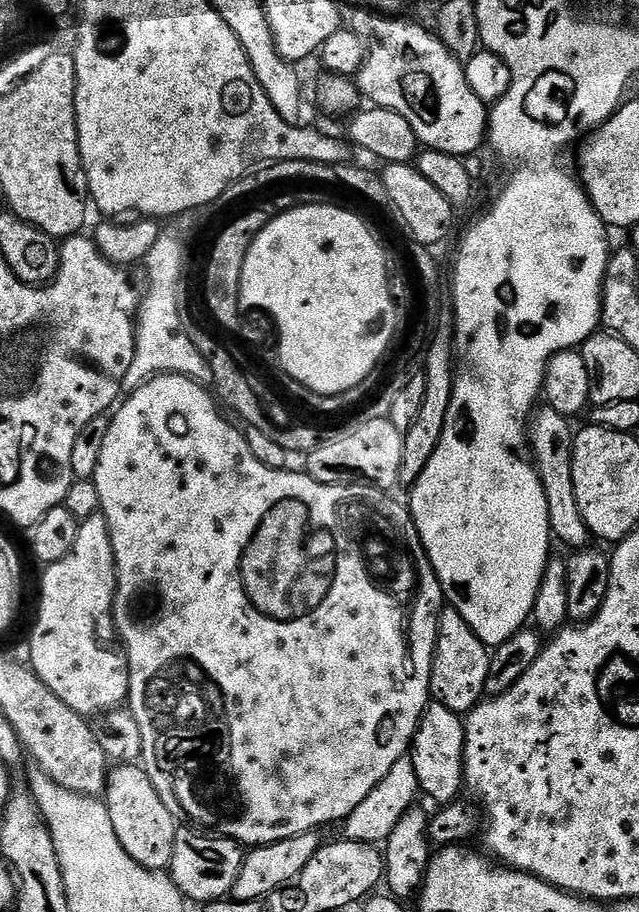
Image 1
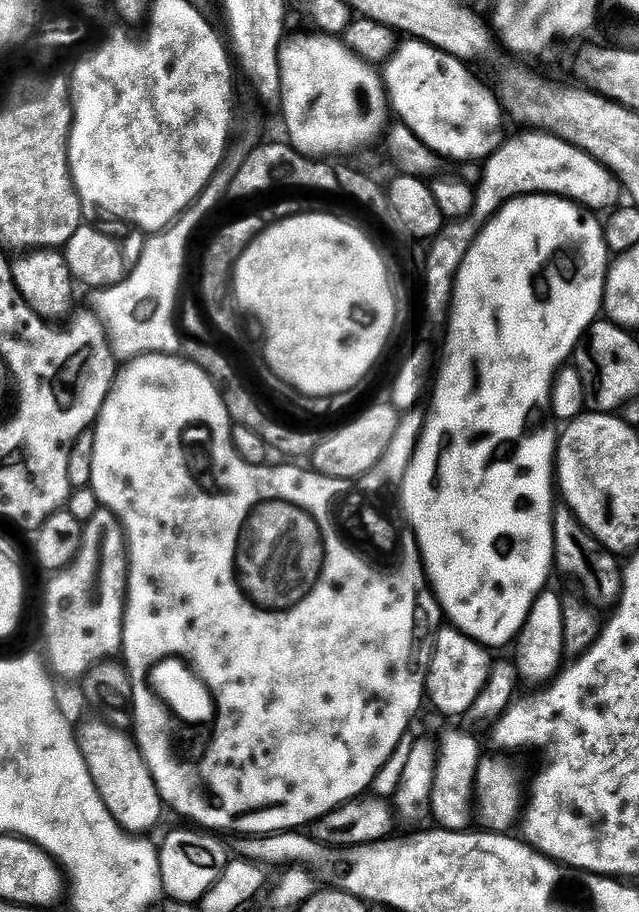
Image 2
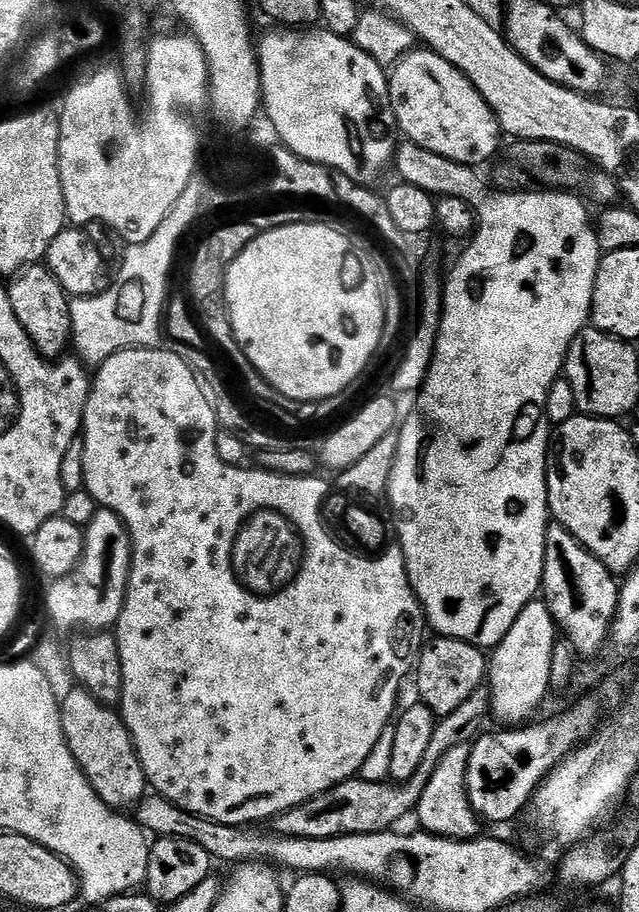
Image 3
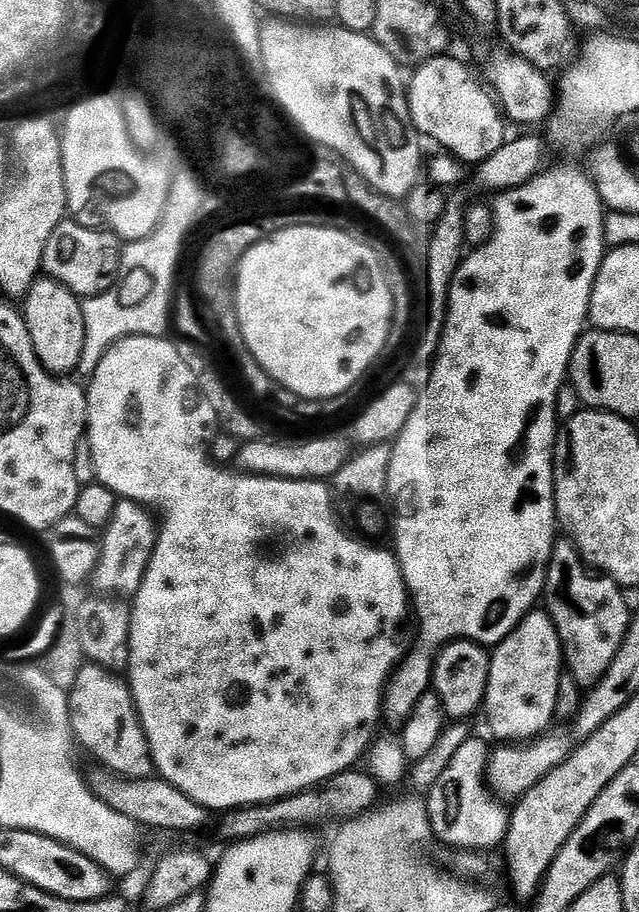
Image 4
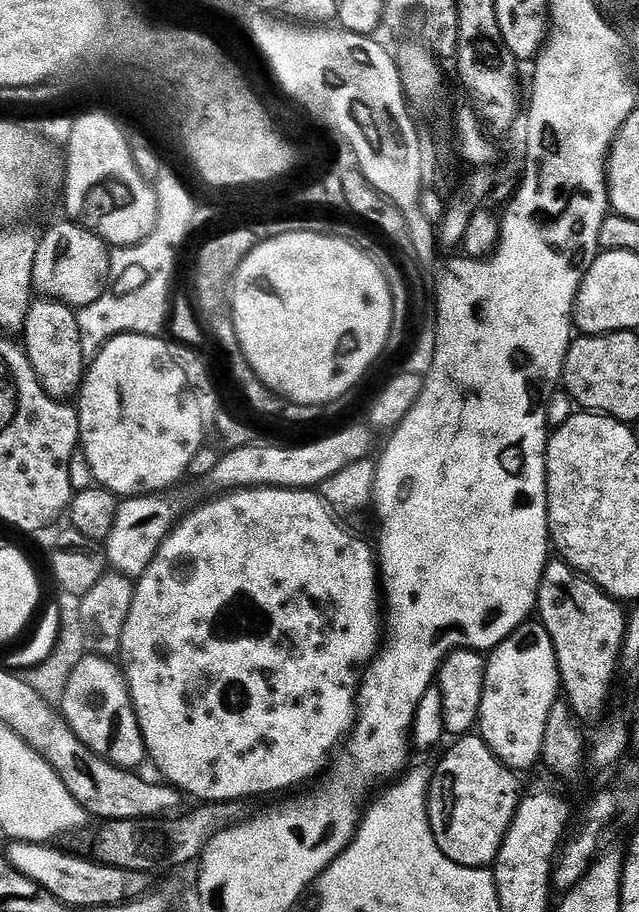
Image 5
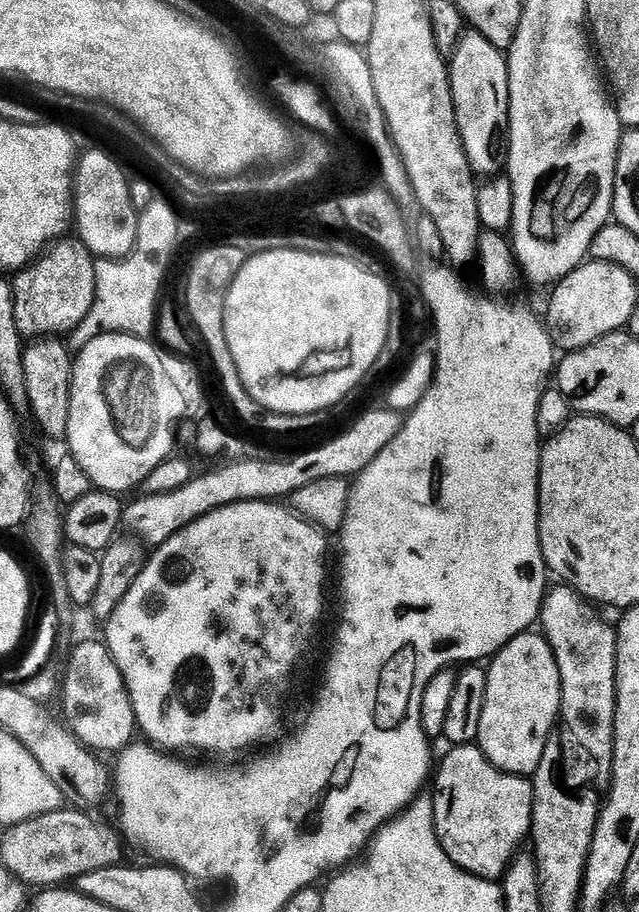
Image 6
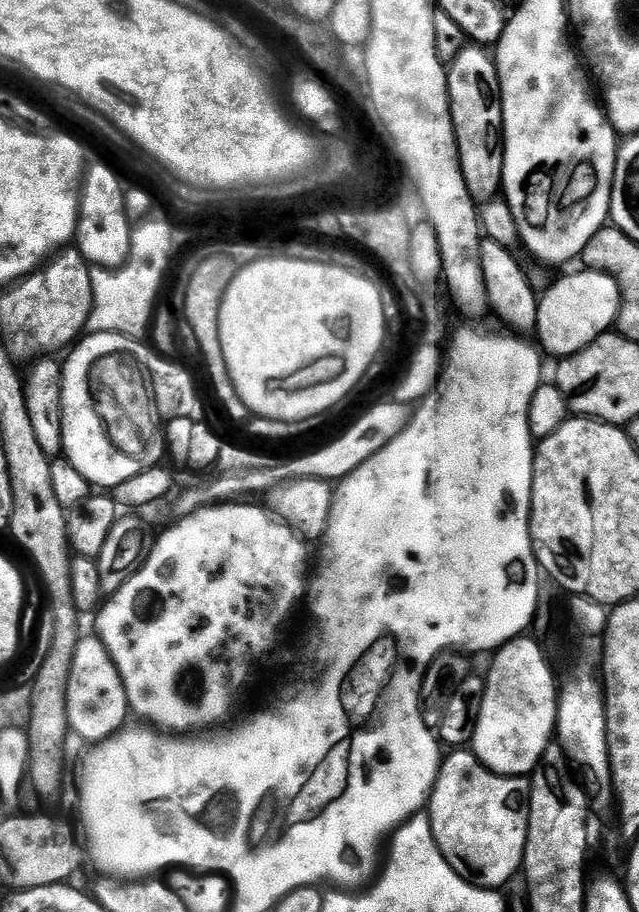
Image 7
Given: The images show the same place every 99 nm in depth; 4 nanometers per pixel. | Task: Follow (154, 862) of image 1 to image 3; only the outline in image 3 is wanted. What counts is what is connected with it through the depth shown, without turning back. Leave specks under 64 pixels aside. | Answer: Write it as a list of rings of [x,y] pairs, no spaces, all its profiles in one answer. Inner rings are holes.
[[[76,686],[67,697],[60,700],[62,730],[68,740],[72,757],[80,765],[80,769],[84,771],[84,777],[92,784],[92,789],[102,798],[102,802],[106,802],[109,808],[128,810],[124,808],[130,807],[129,809],[131,809],[133,806],[139,805],[146,795],[144,767],[136,752],[132,735],[124,724],[123,715],[115,707],[107,708],[104,704],[107,703],[101,697],[92,695],[83,686]]]

